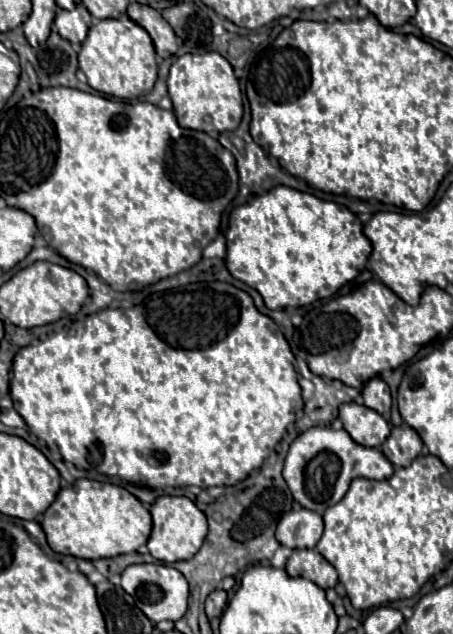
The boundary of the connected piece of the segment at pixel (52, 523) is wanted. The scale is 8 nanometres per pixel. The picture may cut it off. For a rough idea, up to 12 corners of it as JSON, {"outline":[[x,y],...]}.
{"outline":[[80,478],[40,520],[58,554],[136,552],[152,516],[128,490]]}

